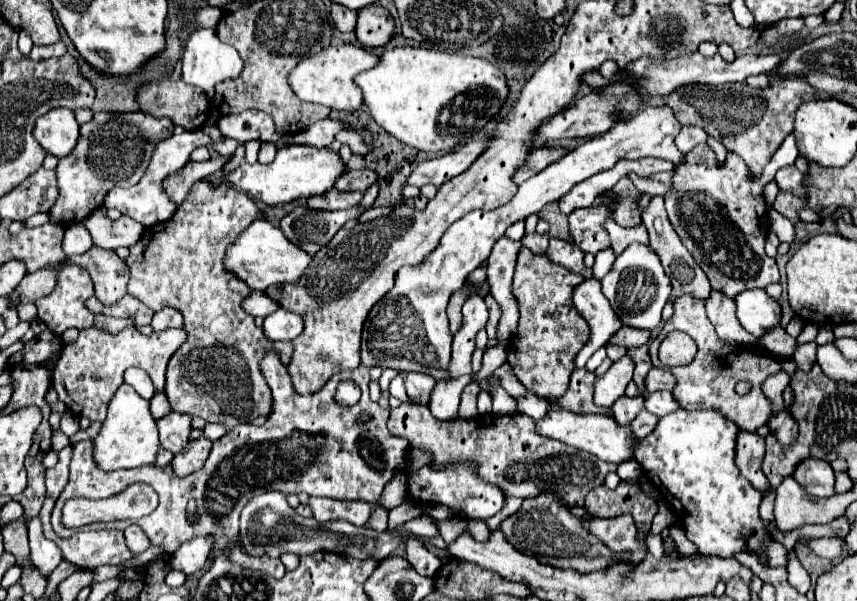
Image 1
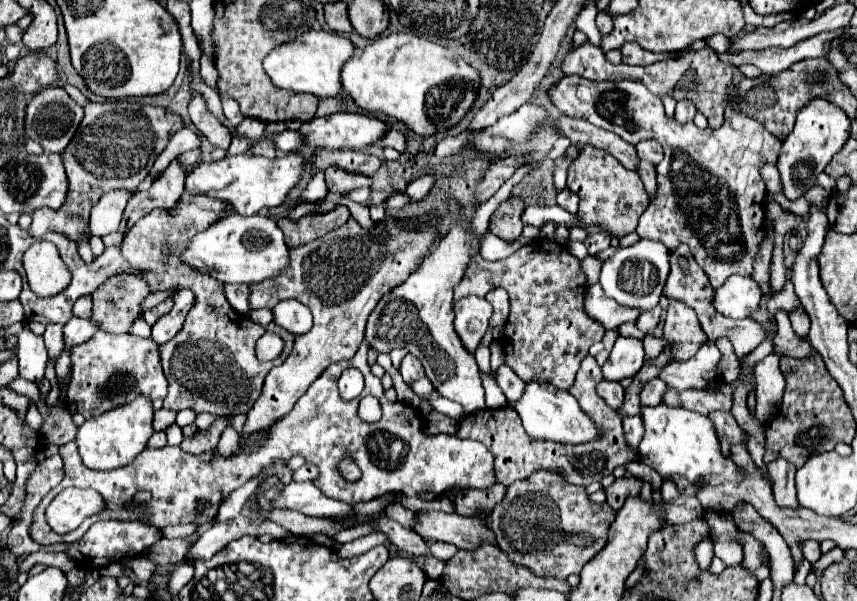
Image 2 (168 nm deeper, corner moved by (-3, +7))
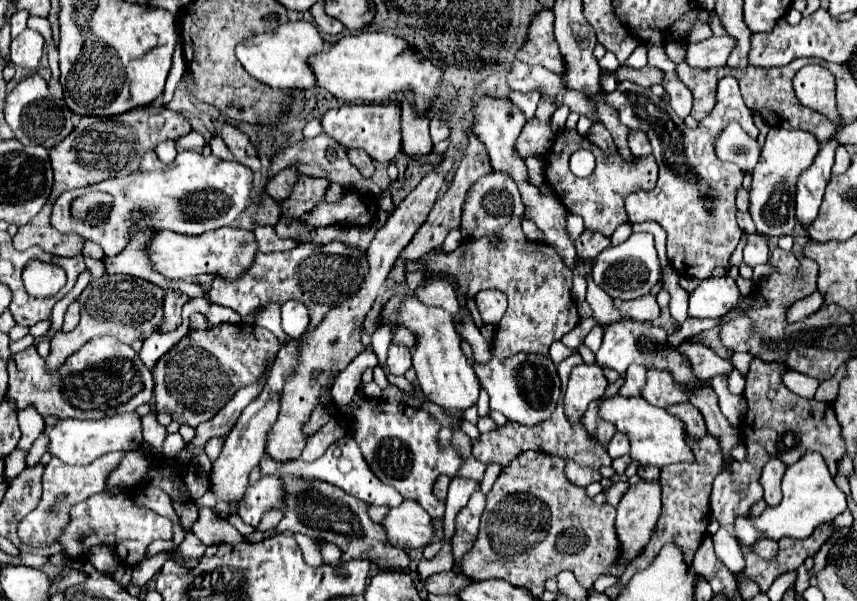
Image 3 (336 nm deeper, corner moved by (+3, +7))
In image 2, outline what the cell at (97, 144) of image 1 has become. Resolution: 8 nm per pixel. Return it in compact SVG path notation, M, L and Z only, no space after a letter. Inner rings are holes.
M89 102L85 118L79 124L73 140L65 148L61 160L69 180L67 200L59 210L41 208L33 214L29 236L57 232L73 242L79 242L89 232L89 210L97 200L117 188L135 190L149 174L155 158L165 150L169 138L183 128L183 118L161 106L143 106L139 102Z

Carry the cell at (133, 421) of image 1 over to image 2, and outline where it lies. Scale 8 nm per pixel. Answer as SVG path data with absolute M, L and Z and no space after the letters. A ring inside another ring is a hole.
M145 398L133 400L133 404L125 404L125 408L105 412L99 418L85 420L75 436L75 444L83 464L91 470L113 470L129 464L129 460L133 460L133 456L143 452L143 448L147 446L153 434L151 422L153 422L153 408L151 400Z

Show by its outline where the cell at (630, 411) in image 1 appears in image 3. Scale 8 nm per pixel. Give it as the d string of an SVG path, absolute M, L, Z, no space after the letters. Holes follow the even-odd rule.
M581 364L575 366L569 378L569 386L567 386L567 394L565 394L565 414L571 422L579 420L579 416L585 414L587 404L595 398L603 398L605 390L607 390L609 382L603 376L603 370L593 364Z

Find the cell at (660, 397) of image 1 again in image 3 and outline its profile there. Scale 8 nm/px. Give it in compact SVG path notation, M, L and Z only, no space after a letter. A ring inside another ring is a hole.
M631 364L627 368L619 394L621 396L639 396L639 390L643 390L645 382L647 382L647 368L643 368L639 364Z

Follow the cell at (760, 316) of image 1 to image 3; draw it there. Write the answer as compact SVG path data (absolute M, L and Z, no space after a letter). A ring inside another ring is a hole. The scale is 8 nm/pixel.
M715 276L703 280L689 294L689 316L723 318L741 300L737 282L731 276Z

